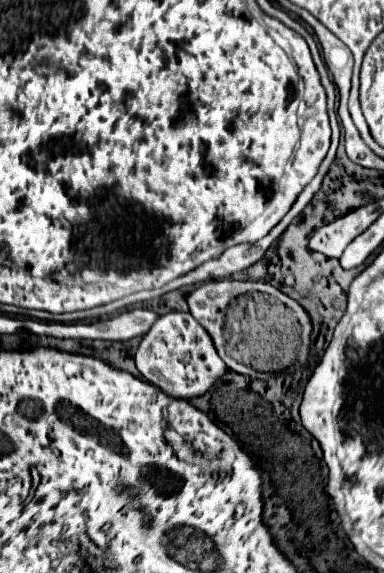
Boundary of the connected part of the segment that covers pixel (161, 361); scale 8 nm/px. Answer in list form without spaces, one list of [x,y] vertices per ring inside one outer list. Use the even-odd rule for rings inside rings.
[[[169,312],[159,316],[151,330],[143,334],[135,352],[135,364],[145,380],[159,386],[169,396],[185,400],[209,392],[227,372],[227,366],[219,358],[213,340],[189,312]]]

